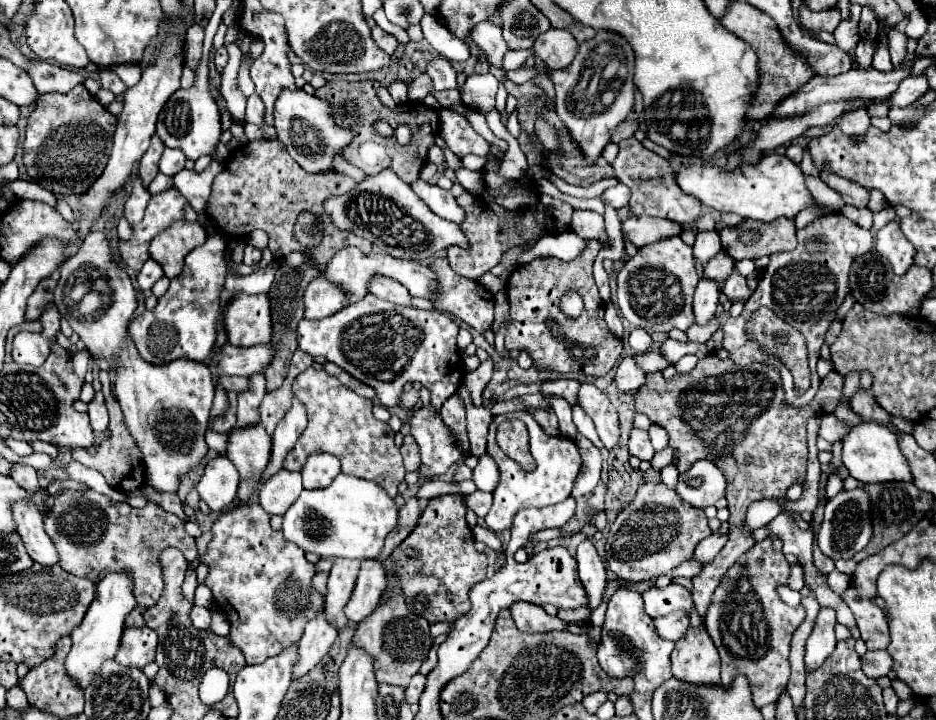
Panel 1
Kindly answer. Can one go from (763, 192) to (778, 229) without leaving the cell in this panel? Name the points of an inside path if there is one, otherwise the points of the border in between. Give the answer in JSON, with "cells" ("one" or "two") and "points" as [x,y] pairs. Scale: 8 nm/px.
{"cells":"two","points":[[744,219],[750,218],[754,221],[761,222],[772,222],[773,220],[776,220],[780,217],[795,219]]}

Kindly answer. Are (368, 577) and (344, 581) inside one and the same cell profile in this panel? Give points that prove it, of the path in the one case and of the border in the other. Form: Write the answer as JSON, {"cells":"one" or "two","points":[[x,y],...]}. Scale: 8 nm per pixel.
{"cells":"two","points":[[348,621],[344,613],[344,607],[353,593],[361,564],[364,561]]}

